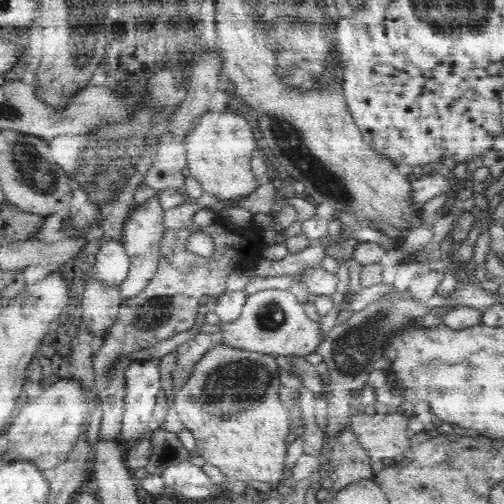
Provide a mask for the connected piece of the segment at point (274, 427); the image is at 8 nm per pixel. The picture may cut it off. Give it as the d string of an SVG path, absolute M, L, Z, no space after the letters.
M225 344L208 351L174 400L183 428L196 437L193 454L217 466L230 479L276 485L288 476L284 460L290 446L284 439L290 434L291 423L289 411L278 395L281 368L276 358Z

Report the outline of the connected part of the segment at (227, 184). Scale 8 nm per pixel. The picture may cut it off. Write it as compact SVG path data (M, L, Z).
M209 111L192 126L183 144L190 175L200 182L206 193L222 200L240 199L259 186L250 164L258 152L257 144L243 115Z

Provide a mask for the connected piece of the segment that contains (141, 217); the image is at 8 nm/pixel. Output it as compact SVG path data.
M155 195L144 205L135 206L124 224L121 242L129 258L129 274L126 280L120 284L120 294L123 300L134 298L136 294L146 289L157 271L160 260L160 242L165 233L164 214L165 211L160 205L160 199Z

